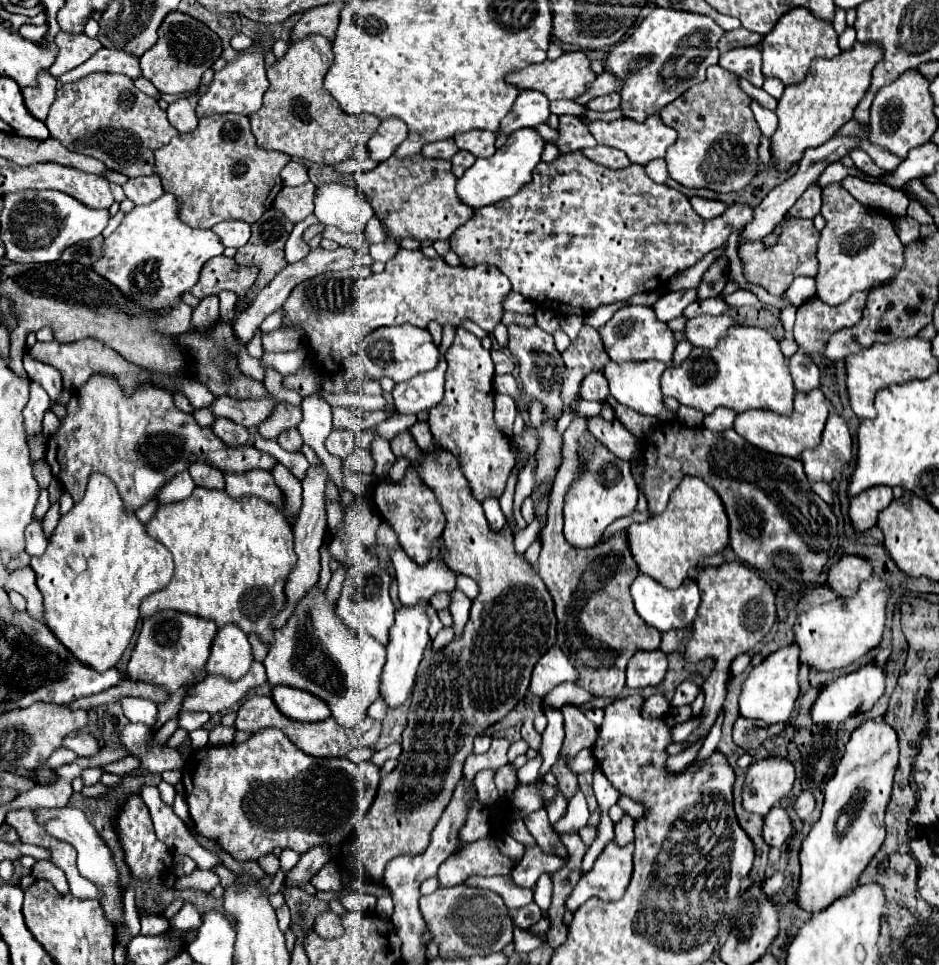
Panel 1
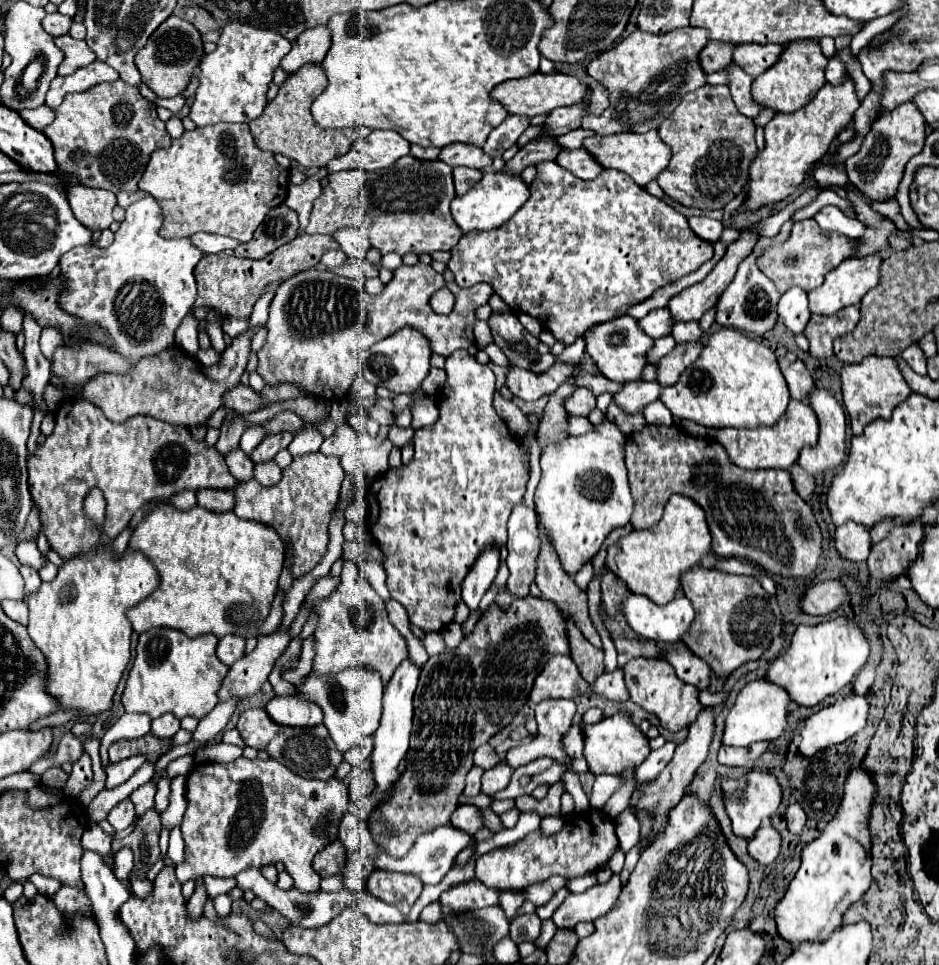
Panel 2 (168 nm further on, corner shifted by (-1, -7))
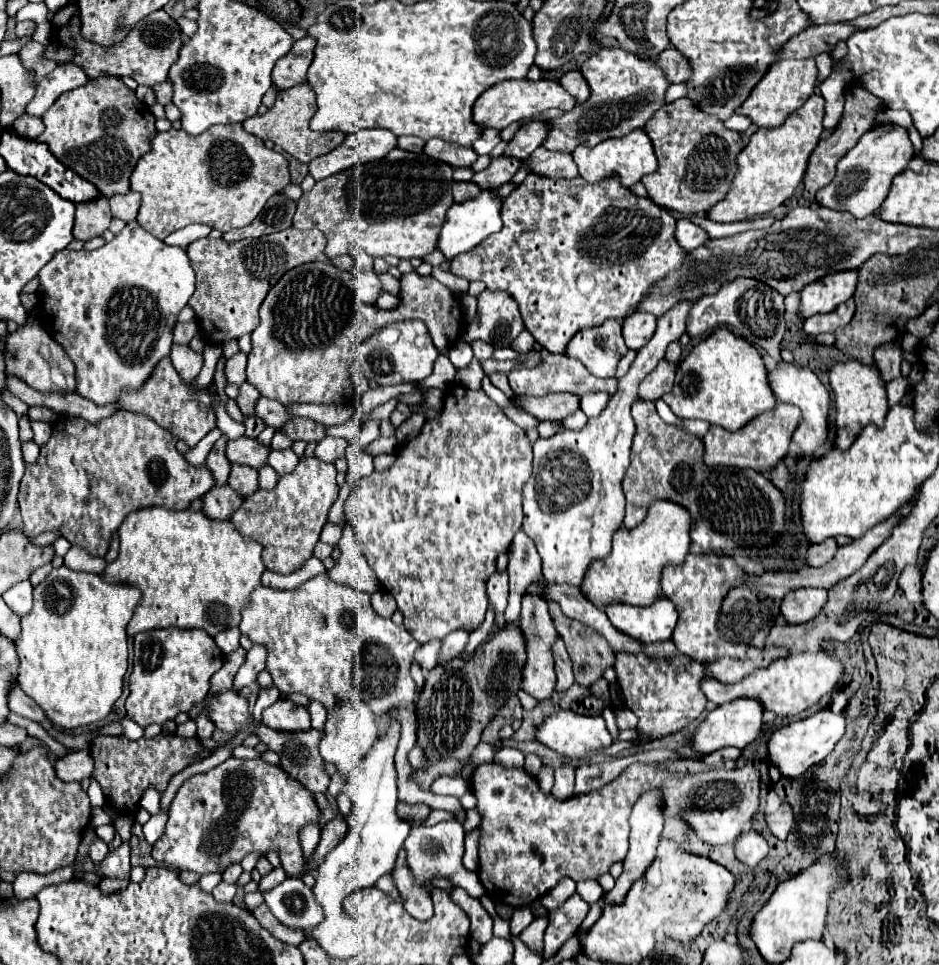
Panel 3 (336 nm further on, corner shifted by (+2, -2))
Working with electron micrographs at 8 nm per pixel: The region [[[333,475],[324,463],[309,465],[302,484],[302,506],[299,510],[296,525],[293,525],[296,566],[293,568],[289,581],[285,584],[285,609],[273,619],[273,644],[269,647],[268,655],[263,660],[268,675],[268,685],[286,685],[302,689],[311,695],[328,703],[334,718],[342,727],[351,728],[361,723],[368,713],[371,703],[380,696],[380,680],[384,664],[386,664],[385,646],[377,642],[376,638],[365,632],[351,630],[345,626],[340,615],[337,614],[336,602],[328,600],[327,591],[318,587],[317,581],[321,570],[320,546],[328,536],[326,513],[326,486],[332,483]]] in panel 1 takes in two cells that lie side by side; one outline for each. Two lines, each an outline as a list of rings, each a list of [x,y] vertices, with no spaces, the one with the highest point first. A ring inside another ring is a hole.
[[[324,463],[318,465],[309,465],[306,470],[305,478],[301,479],[302,484],[302,506],[299,510],[296,525],[293,525],[295,552],[297,553],[296,566],[293,568],[289,581],[285,584],[285,609],[280,615],[273,619],[274,630],[280,628],[291,618],[291,613],[295,610],[296,603],[302,601],[307,596],[307,592],[317,583],[321,570],[320,564],[320,546],[324,543],[324,539],[328,536],[328,523],[326,513],[326,486],[332,483],[333,475]]]
[[[318,583],[312,586],[302,601],[296,603],[295,610],[287,623],[280,630],[275,630],[273,644],[263,660],[268,675],[268,685],[286,685],[315,695],[328,703],[329,710],[332,711],[331,718],[346,728],[361,723],[367,716],[370,704],[379,698],[384,664],[386,664],[385,646],[369,633],[354,631],[345,626],[337,614],[336,602],[328,600],[327,591],[318,587]]]

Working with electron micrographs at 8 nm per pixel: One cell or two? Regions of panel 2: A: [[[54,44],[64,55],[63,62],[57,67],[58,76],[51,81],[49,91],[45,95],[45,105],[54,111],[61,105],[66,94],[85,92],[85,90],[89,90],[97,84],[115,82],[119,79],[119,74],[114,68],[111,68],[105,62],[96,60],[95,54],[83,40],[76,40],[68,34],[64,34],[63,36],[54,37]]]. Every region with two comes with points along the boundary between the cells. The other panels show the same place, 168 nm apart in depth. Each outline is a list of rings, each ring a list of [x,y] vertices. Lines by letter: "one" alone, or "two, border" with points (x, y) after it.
A: two, border (95, 60), (82, 65), (68, 75), (58, 75)

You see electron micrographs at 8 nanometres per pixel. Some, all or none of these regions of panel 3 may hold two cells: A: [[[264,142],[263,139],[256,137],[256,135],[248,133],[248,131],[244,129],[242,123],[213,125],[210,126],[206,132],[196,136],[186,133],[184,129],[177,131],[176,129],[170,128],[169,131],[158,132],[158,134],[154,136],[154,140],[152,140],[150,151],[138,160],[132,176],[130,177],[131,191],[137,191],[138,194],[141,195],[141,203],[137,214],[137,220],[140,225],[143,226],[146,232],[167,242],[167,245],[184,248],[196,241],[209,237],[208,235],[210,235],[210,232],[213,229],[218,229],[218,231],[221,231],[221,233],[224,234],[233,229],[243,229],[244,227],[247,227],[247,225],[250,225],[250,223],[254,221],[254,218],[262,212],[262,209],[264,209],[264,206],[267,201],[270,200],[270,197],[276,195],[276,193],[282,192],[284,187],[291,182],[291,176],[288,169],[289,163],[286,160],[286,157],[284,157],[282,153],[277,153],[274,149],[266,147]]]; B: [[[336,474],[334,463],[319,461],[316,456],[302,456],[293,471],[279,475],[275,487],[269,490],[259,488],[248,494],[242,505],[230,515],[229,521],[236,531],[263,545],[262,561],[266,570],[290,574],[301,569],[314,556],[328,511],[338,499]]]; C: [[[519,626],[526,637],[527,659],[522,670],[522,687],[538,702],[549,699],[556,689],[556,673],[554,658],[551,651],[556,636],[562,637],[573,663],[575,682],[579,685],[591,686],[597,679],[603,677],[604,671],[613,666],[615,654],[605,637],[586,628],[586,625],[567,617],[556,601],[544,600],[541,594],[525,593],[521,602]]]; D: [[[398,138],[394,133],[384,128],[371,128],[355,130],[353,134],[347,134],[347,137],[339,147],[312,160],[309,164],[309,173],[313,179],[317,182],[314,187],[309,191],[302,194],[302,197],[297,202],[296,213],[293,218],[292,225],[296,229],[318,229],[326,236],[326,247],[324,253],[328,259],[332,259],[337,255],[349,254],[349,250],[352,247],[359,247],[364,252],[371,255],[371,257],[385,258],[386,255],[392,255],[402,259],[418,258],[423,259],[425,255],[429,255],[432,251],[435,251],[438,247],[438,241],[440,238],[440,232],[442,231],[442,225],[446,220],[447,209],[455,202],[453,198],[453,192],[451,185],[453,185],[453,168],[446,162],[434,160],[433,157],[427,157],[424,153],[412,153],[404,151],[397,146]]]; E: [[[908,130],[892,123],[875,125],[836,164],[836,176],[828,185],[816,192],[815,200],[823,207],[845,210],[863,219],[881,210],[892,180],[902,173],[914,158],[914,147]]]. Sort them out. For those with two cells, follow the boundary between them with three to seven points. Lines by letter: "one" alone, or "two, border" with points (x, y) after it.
A: two, border (212, 229), (205, 223), (193, 222), (170, 232), (163, 239)
B: one
C: two, border (547, 600), (547, 609), (557, 635)
D: two, border (397, 146), (379, 159), (349, 166), (344, 170), (339, 170), (316, 181)
E: one

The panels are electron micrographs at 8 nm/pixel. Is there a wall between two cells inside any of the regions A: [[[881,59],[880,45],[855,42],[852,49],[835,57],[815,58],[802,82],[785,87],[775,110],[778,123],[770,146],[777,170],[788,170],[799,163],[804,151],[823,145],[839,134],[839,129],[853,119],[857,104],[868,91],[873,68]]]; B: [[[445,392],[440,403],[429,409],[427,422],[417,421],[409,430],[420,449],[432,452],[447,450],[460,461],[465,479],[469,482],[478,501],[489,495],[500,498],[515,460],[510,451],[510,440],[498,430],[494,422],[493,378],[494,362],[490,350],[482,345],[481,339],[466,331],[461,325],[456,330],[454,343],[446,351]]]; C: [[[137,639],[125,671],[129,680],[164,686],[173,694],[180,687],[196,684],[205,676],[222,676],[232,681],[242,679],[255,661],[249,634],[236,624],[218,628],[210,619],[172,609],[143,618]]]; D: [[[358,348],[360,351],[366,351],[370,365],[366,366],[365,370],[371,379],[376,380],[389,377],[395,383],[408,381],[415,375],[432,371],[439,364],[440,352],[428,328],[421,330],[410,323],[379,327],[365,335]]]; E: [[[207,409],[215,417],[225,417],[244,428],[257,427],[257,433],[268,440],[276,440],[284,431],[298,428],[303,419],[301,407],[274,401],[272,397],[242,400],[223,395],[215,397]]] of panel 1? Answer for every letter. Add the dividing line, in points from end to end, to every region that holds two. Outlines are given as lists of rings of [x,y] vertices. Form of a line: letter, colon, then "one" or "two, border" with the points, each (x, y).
A: one
B: two, border (427, 422), (429, 431), (433, 435), (433, 440), (438, 448)
C: two, border (219, 628), (213, 636), (204, 665), (205, 675)
D: one
E: two, border (275, 401), (271, 413), (256, 426)

